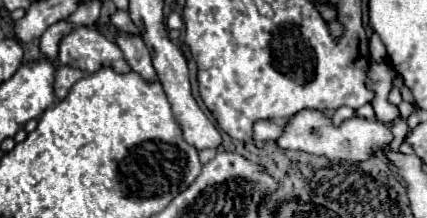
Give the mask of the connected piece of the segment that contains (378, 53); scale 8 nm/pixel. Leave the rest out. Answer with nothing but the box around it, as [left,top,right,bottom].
[370,33,386,63]

